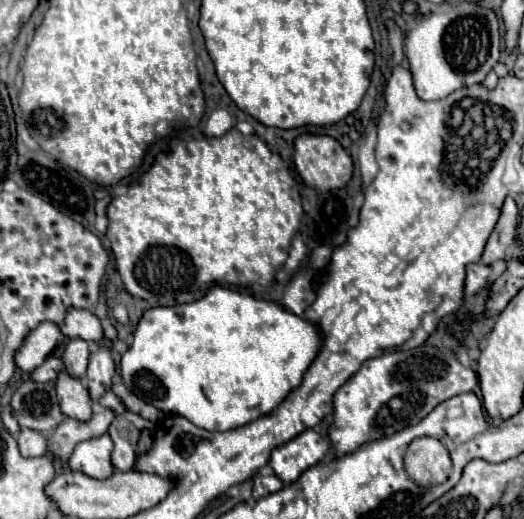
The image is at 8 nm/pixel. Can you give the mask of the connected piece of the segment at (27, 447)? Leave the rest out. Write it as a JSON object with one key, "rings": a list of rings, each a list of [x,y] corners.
{"rings":[[[21,428],[19,436],[17,436],[17,442],[19,442],[21,454],[27,456],[27,458],[47,454],[47,436],[41,434],[41,432],[35,432],[35,430],[29,430],[29,428]]]}

